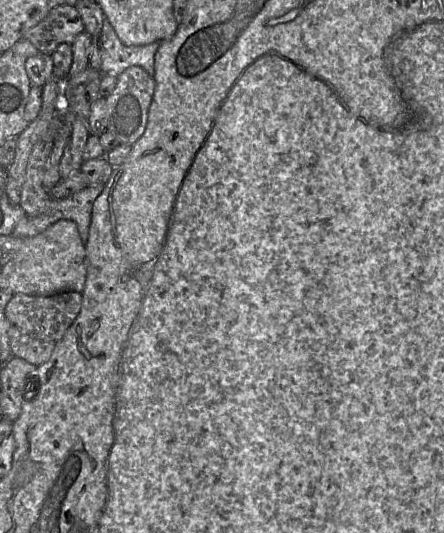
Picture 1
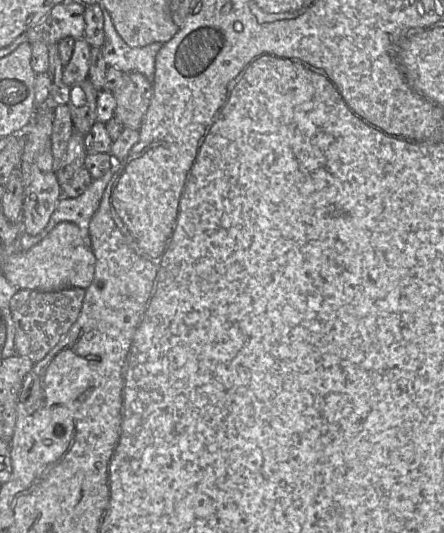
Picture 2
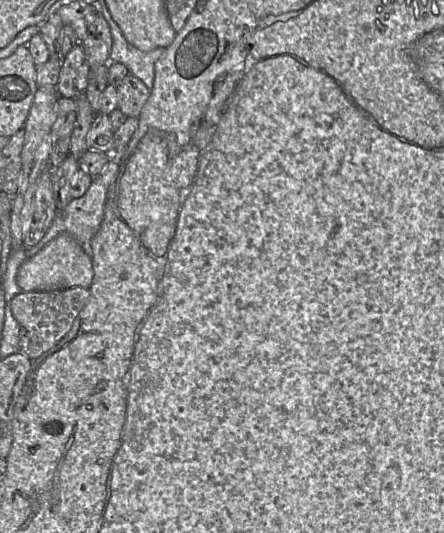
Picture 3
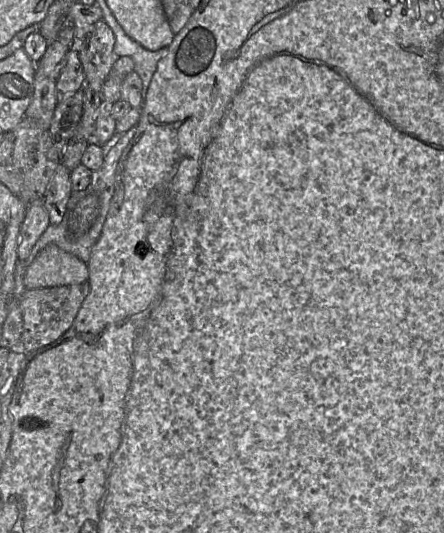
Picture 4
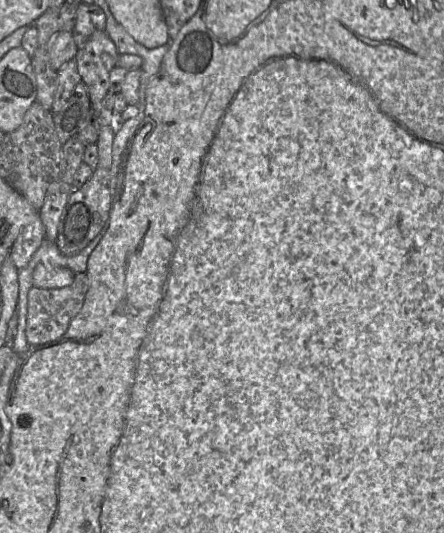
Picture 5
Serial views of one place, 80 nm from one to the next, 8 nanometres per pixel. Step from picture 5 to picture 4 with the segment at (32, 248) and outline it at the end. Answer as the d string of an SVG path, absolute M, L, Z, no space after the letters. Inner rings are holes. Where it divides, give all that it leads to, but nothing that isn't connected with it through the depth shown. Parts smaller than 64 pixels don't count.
M37 199L27 206L19 234L18 260L23 261L29 257L32 248L49 225L49 214L45 208L44 199Z

